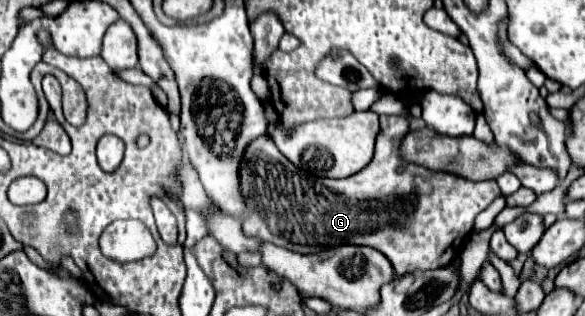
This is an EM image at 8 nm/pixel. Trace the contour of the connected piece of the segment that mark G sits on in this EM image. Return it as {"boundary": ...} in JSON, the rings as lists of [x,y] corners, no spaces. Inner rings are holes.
{"boundary":[[[381,116],[379,120],[381,132],[371,164],[343,180],[307,176],[277,150],[269,134],[253,140],[241,162],[241,190],[247,200],[245,236],[299,254],[323,252],[341,244],[371,246],[389,258],[397,276],[447,266],[473,230],[475,216],[501,190],[497,182],[481,184],[401,160],[399,144],[409,132],[409,122],[403,116]]]}

